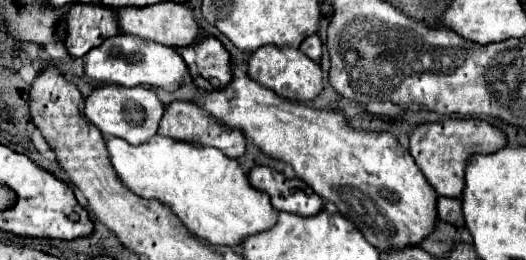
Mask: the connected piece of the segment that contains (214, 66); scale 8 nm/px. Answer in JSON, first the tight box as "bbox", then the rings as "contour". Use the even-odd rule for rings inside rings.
{"bbox":[177,36,229,90],"contour":[[[201,36],[191,46],[177,48],[177,52],[185,60],[197,88],[219,90],[229,84],[229,52],[217,38]]]}

